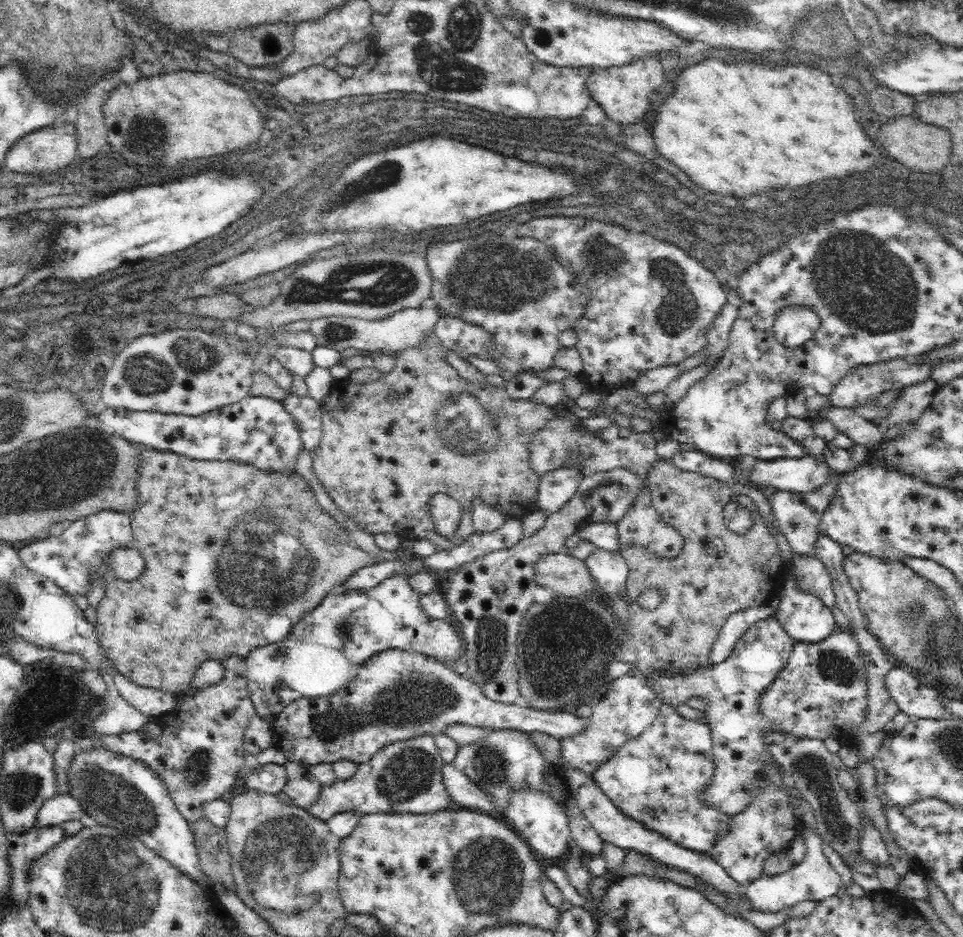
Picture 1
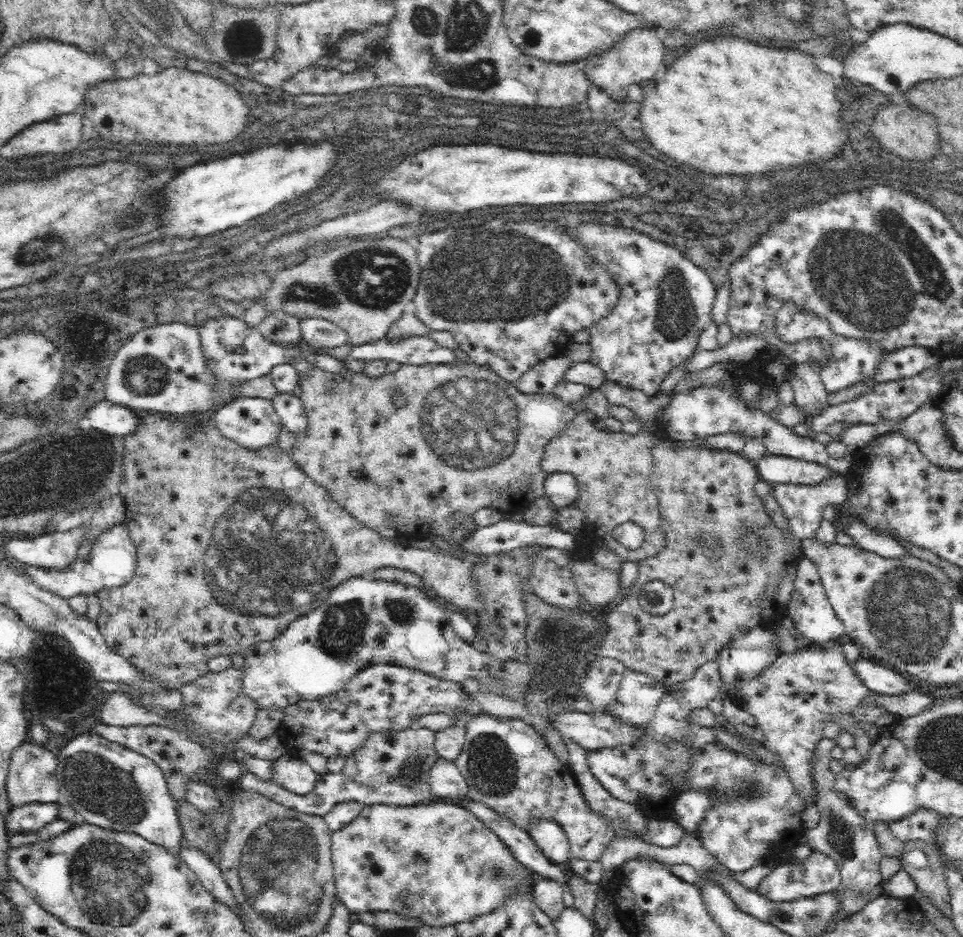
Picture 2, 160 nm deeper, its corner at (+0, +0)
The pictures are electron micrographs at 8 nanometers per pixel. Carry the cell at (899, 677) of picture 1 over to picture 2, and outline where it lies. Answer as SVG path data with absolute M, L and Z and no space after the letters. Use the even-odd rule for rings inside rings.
M864 654L856 661L856 670L862 682L871 691L886 695L899 695L912 690L908 688L900 671L874 661L871 657L864 658Z

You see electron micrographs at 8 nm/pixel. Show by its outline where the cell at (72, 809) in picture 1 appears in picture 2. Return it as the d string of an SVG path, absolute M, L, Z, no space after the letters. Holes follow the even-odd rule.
M31 802L11 808L7 816L7 832L20 834L40 830L54 819L58 819L60 803Z

